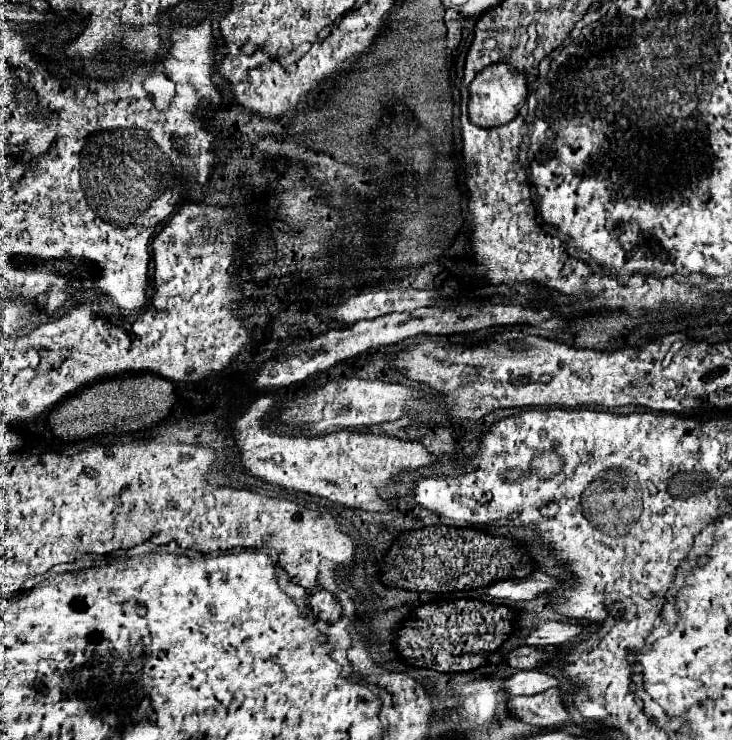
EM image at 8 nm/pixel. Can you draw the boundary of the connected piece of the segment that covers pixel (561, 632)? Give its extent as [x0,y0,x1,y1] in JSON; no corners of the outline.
[523,621,581,645]

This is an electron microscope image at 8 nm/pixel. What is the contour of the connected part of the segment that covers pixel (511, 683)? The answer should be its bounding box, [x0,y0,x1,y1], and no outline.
[503,671,559,695]

